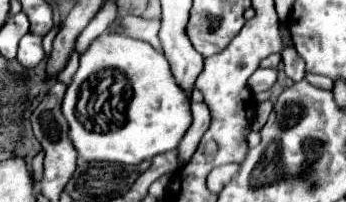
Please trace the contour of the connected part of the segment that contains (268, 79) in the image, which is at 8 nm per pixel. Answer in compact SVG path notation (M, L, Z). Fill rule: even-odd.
M259 67L248 79L247 84L252 93L256 95L269 90L273 86L273 83L275 83L275 79L277 79L277 75L273 75L273 68Z

